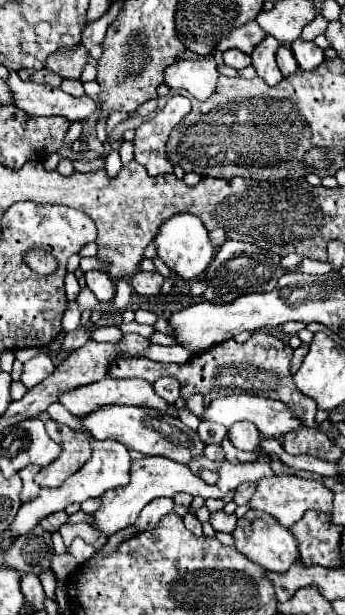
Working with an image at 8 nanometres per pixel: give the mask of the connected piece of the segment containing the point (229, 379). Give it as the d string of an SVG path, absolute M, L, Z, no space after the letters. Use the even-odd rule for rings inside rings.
M255 331L249 341L237 343L233 339L219 343L207 351L201 351L193 355L187 363L177 365L177 363L155 363L151 359L121 359L115 363L115 369L111 369L111 377L115 379L125 379L125 377L143 377L149 383L155 383L163 375L171 375L181 381L181 397L187 399L191 393L203 393L205 403L211 401L211 397L221 397L227 393L259 393L261 397L267 399L277 399L283 401L291 413L305 425L305 427L316 428L315 413L317 413L317 403L303 395L291 375L291 357L293 349L285 345L281 339L275 335L269 335L265 331ZM265 371L275 375L277 379L265 379Z

